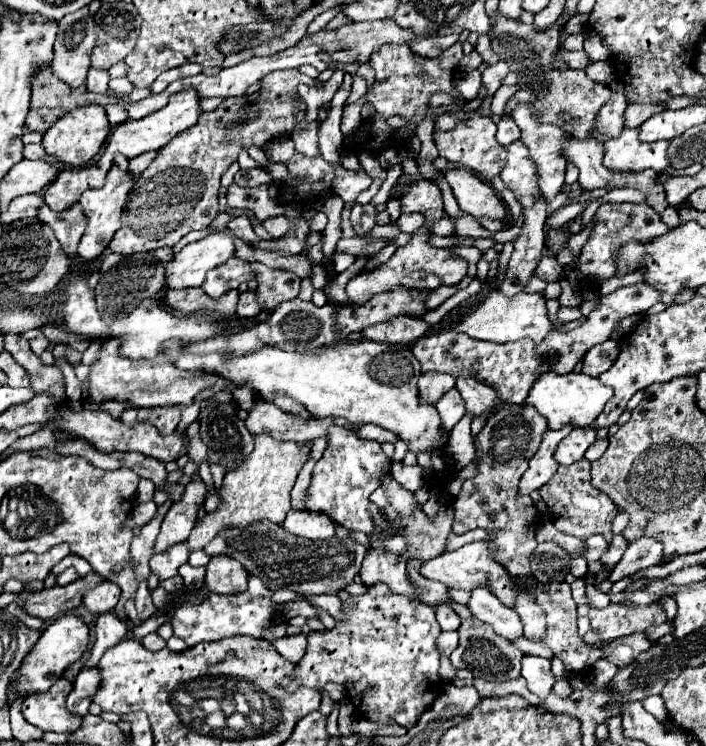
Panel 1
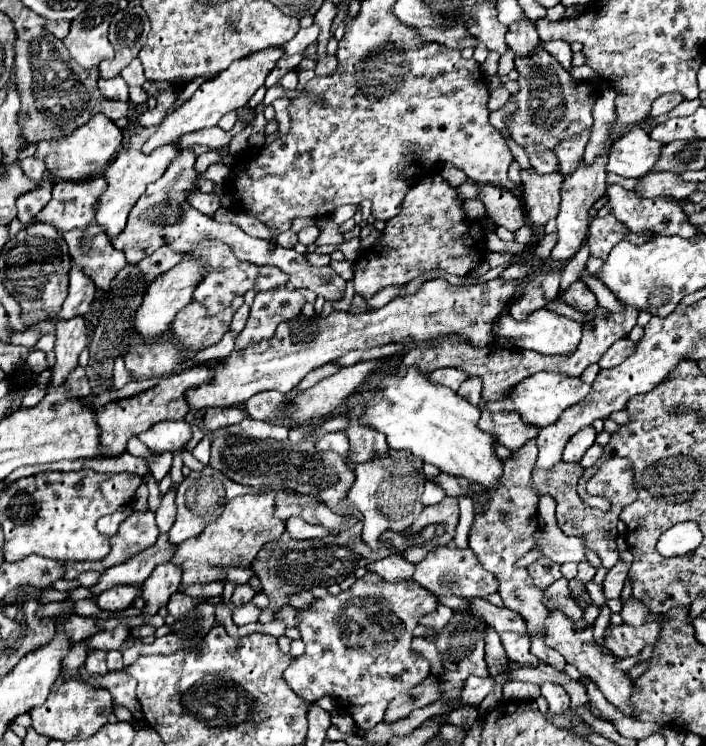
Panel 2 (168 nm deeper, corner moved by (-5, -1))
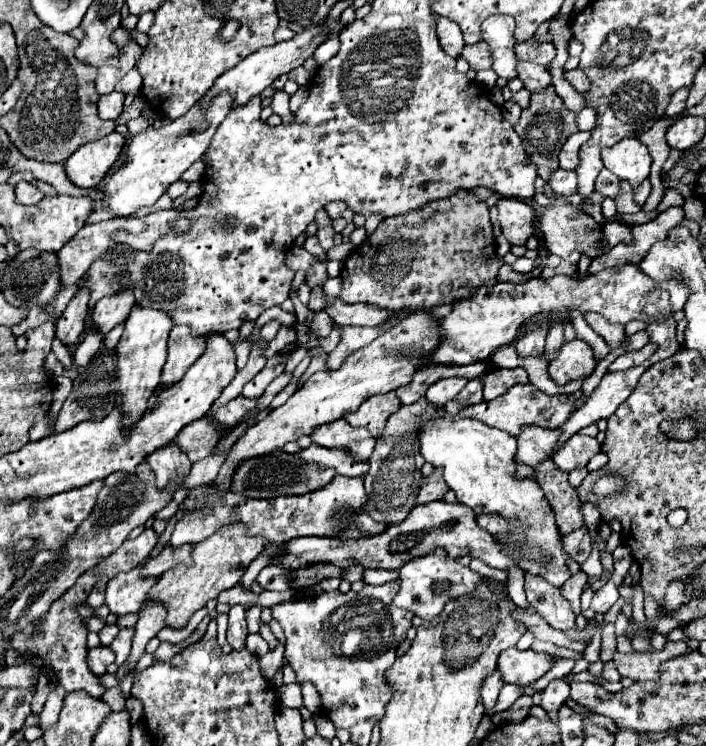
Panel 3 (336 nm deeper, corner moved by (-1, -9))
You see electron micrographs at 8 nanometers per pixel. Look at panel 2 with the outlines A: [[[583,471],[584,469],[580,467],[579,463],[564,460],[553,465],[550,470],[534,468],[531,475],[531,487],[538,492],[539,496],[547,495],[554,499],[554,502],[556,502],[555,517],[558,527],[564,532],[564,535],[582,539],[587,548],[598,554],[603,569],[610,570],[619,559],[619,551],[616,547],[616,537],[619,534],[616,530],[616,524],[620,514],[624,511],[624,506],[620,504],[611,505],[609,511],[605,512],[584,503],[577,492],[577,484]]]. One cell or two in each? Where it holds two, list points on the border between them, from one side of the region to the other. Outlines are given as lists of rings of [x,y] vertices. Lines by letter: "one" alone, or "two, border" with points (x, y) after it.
A: one

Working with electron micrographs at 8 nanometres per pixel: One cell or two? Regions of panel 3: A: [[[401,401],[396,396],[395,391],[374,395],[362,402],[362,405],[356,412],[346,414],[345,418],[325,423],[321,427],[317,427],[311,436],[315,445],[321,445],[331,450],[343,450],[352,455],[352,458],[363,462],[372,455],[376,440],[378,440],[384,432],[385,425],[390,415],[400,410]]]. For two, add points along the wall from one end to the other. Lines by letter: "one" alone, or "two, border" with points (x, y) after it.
A: two, border (345, 417), (353, 425), (364, 426), (376, 439)

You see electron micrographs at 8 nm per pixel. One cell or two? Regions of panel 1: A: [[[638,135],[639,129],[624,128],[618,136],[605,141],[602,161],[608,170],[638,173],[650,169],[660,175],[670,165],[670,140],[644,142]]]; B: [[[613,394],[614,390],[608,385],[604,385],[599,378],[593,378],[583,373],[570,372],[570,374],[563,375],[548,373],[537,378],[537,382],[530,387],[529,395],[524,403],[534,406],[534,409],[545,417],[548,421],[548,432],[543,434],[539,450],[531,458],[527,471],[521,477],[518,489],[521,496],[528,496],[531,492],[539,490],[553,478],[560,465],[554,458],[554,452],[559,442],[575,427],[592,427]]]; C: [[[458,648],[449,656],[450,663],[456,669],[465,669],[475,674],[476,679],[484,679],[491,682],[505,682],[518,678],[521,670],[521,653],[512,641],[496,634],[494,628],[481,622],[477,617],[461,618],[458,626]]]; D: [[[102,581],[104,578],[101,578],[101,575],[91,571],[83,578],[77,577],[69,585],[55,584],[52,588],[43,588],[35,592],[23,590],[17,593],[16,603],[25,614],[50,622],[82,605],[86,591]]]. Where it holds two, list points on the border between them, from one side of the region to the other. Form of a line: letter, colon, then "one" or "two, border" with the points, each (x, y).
A: one
B: two, border (575, 426), (568, 423), (559, 429), (548, 429)
C: one
D: one

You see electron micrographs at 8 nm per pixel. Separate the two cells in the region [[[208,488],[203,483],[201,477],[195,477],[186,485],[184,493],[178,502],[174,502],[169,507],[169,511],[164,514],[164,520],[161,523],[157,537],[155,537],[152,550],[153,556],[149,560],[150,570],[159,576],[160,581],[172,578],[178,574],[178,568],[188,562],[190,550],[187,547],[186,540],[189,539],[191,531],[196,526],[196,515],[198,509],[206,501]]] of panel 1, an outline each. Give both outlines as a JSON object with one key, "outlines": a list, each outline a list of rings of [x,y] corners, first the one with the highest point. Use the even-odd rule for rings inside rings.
{"outlines":[[[[195,477],[186,485],[182,497],[170,505],[169,511],[164,514],[164,520],[152,546],[154,553],[164,552],[169,546],[189,539],[196,526],[197,511],[206,501],[207,493],[208,488],[201,477]]],[[[186,541],[173,544],[164,552],[153,553],[149,560],[150,570],[159,576],[160,581],[172,578],[178,574],[178,568],[188,562],[190,552]]]]}

